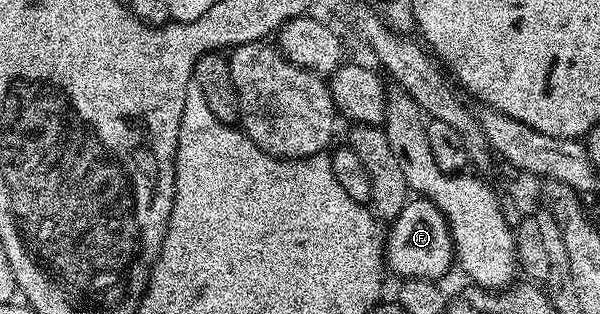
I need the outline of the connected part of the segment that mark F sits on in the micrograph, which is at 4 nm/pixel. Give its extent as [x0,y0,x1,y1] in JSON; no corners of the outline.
[383,199,454,281]

